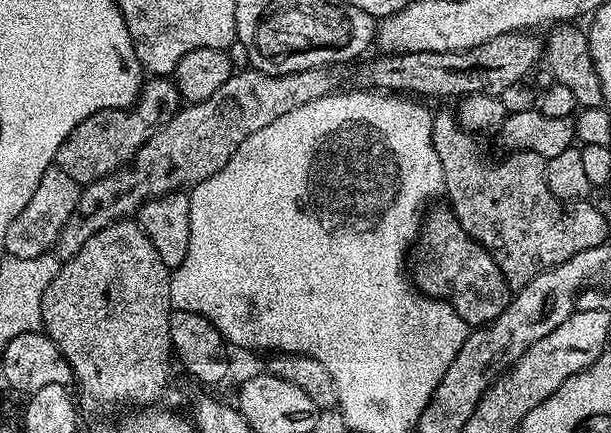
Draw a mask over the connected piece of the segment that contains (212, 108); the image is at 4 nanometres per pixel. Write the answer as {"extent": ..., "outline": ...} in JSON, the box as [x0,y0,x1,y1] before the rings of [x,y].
{"extent":[54,66,339,261],"outline":[[[329,66],[301,69],[292,75],[266,75],[264,71],[243,69],[233,73],[213,97],[180,106],[178,113],[145,141],[130,165],[80,190],[71,220],[55,241],[54,254],[63,261],[72,259],[89,237],[119,219],[134,216],[148,199],[173,191],[186,192],[213,177],[213,173],[221,170],[225,161],[237,153],[245,137],[253,137],[257,129],[265,129],[265,125],[277,121],[277,117],[285,117],[285,113],[309,105],[309,101],[332,94],[339,83],[335,71],[338,70],[334,66]]]}

